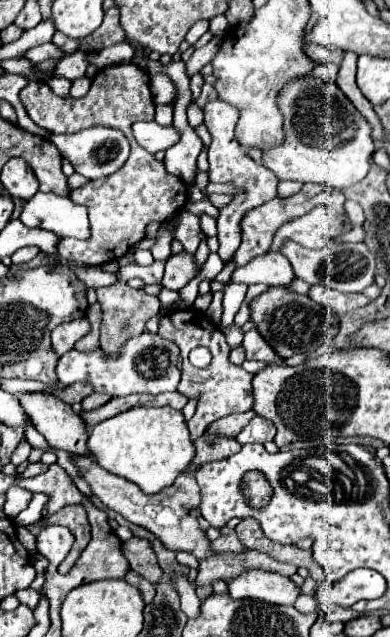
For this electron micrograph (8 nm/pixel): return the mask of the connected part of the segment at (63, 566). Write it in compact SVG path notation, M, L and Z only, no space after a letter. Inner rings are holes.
M68 505L68 507L60 509L58 513L55 513L48 519L40 519L38 523L28 525L28 531L30 531L32 535L38 535L38 533L42 531L42 525L46 525L46 523L64 525L64 527L68 527L68 529L74 533L74 537L76 537L72 551L68 553L68 557L66 557L66 559L60 563L60 567L58 567L58 571L60 571L62 575L66 575L66 573L70 573L72 565L76 563L76 559L80 557L80 553L84 551L84 547L86 547L88 541L90 541L90 523L88 523L88 519L86 519L86 511L84 511L82 505Z

